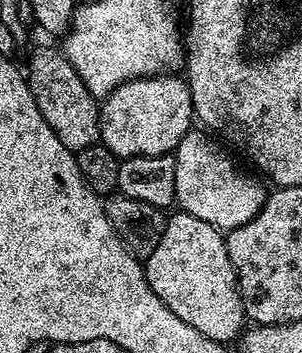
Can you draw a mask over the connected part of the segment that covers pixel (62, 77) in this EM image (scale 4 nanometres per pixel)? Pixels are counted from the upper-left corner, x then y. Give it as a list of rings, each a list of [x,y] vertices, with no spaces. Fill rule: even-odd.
[[[60,48],[35,50],[29,57],[27,80],[43,119],[47,119],[47,127],[55,131],[63,147],[67,147],[75,155],[83,151],[83,147],[91,147],[100,142],[101,111],[98,98],[87,91],[87,83],[79,79],[79,71],[71,67]]]

